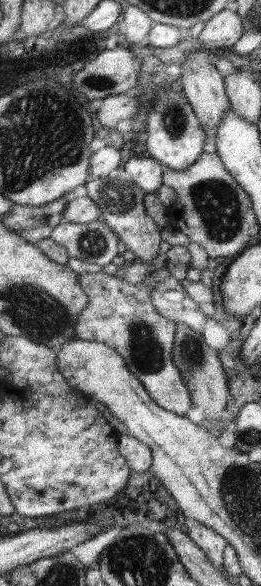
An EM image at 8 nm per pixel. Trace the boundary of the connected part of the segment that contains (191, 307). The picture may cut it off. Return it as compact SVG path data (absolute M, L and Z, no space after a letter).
M172 279L155 283L150 288L150 294L155 309L163 316L171 318L176 323L187 324L193 330L203 333L207 314L201 310L201 306L195 300L189 297L179 281Z

